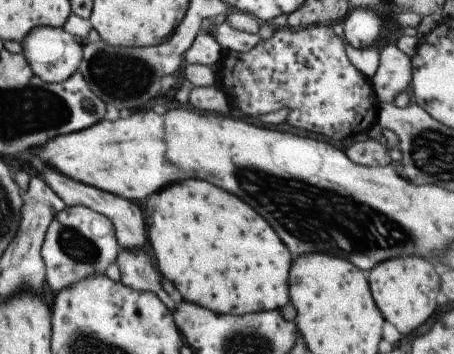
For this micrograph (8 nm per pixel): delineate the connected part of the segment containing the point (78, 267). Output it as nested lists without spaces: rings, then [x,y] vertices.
[[[65,206],[53,216],[40,245],[47,289],[59,291],[83,277],[103,274],[107,265],[115,261],[119,248],[113,224],[107,217],[85,206]]]

